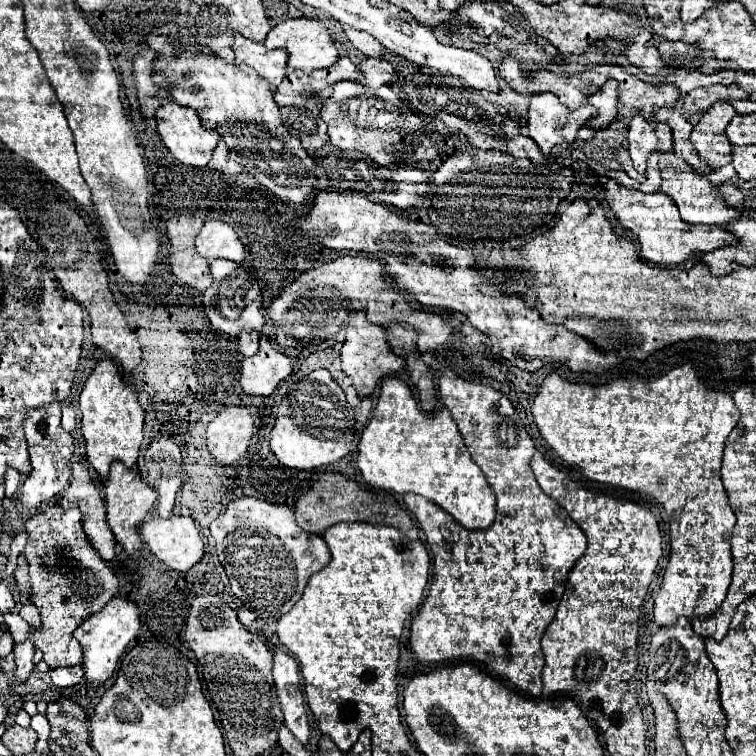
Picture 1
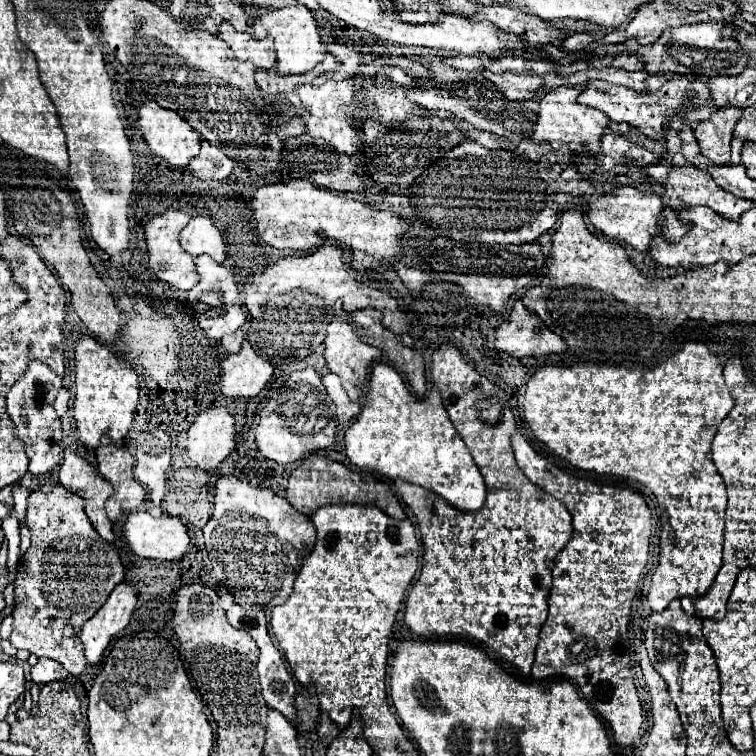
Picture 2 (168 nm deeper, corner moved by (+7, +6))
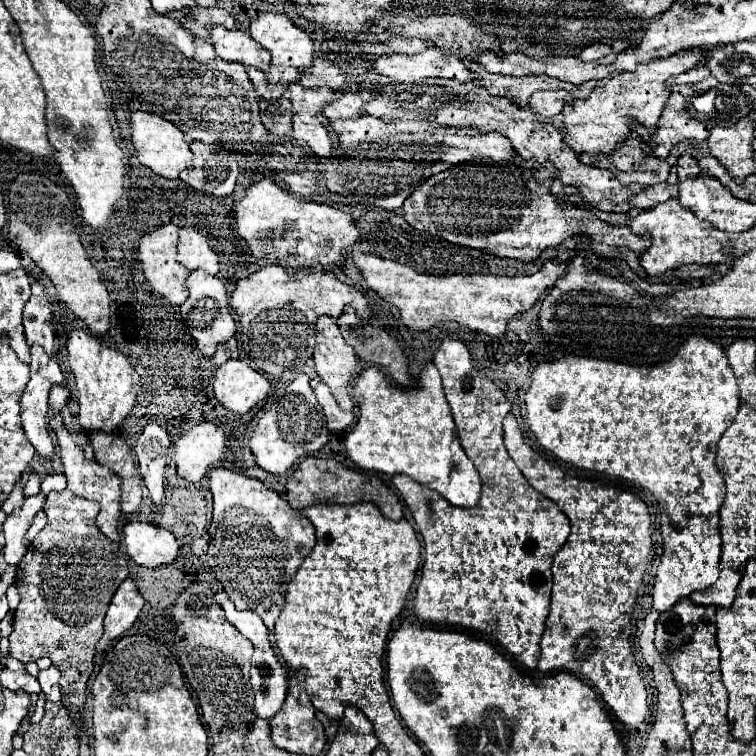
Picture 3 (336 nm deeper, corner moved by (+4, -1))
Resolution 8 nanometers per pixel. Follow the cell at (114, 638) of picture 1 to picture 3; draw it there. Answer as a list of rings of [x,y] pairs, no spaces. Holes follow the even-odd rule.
[[[128,577],[126,581],[120,583],[116,595],[112,597],[112,603],[104,619],[104,637],[98,641],[96,651],[104,651],[110,641],[122,637],[128,631],[138,619],[142,605],[144,605],[144,599],[138,593],[134,581]]]

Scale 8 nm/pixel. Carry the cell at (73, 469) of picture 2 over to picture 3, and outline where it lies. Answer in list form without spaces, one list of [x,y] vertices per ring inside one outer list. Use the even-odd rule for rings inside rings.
[[[52,417],[50,419],[50,427],[56,431],[56,443],[60,449],[60,459],[64,465],[64,475],[68,479],[68,489],[84,499],[94,499],[100,503],[100,513],[96,517],[96,525],[98,529],[112,541],[118,541],[118,521],[120,521],[120,477],[116,473],[110,473],[108,467],[98,465],[96,461],[90,461],[84,457],[82,449],[70,439],[66,427],[62,425],[60,417]]]

